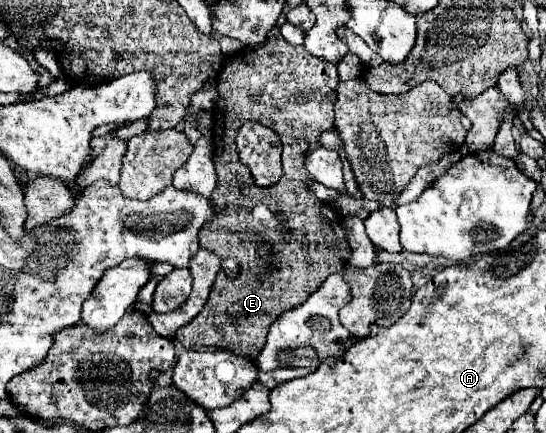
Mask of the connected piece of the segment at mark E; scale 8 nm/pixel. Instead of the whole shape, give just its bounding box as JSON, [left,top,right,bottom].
[176,27,352,359]

